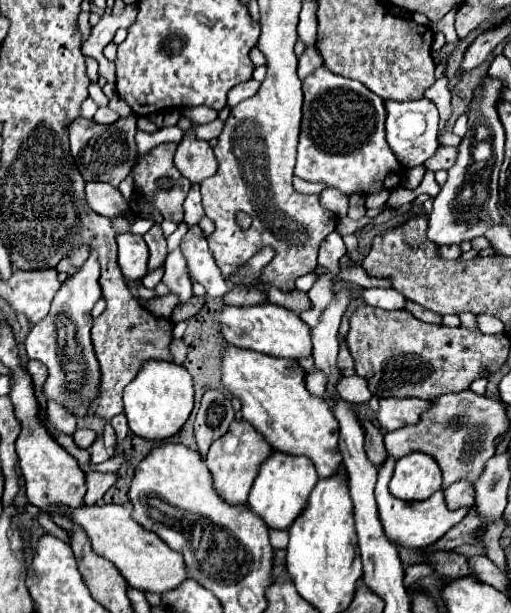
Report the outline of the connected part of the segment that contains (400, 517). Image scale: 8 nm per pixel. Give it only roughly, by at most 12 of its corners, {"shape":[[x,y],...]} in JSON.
{"shape":[[395,459],[379,467],[375,499],[391,543],[429,547],[467,517],[443,491],[425,501],[389,493]]}

